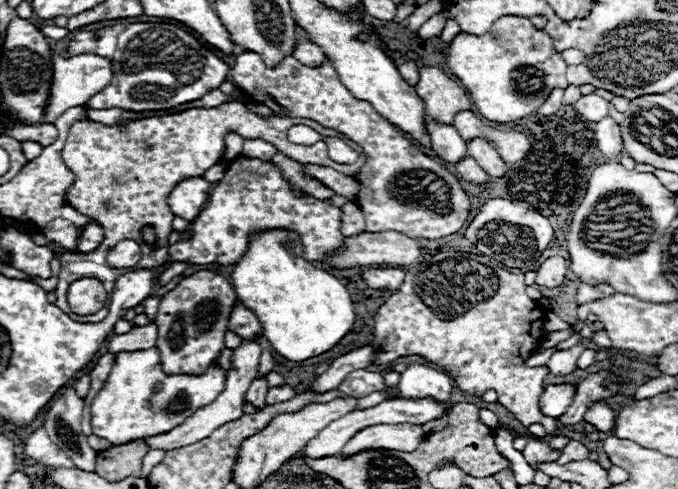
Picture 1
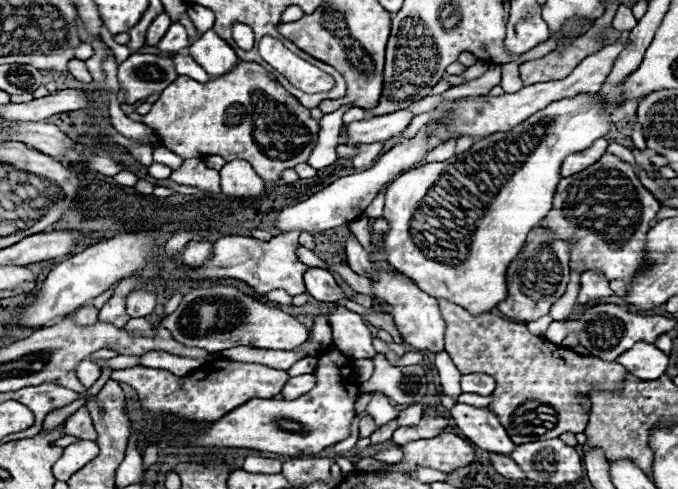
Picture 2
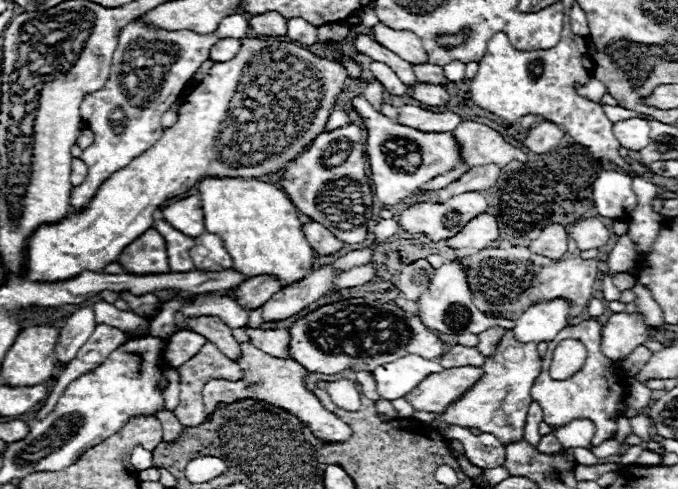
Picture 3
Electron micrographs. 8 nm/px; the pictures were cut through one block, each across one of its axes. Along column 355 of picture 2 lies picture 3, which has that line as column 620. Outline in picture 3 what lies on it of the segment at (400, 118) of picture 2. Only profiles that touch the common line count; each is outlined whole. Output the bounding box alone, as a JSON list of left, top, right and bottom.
[614,118,650,152]

